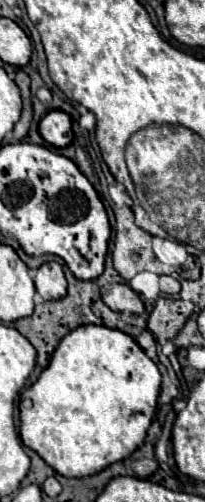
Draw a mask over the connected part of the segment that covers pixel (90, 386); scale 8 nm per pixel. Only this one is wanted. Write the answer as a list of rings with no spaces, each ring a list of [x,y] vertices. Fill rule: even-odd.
[[[85,324],[65,334],[47,368],[19,400],[21,440],[57,474],[91,476],[135,452],[153,420],[161,372],[125,332]]]

